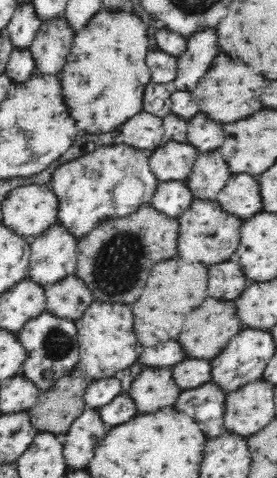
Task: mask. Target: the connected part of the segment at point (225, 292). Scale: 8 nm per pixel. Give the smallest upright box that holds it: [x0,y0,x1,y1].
[207,262,247,300]

